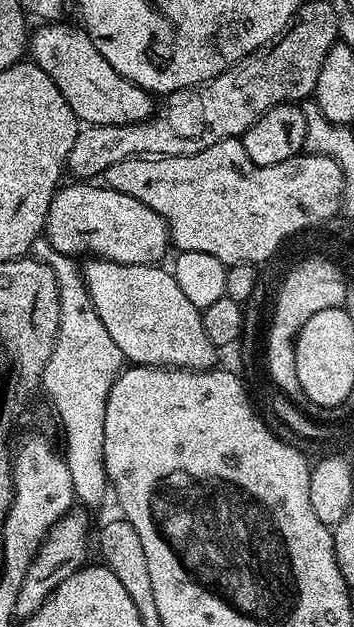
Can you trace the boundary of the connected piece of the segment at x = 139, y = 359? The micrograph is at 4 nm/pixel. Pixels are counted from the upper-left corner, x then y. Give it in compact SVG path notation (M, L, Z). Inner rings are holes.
M88 258L83 261L82 273L94 310L98 312L107 333L114 338L129 365L186 368L193 372L217 367L218 350L206 336L206 326L202 326L200 317L201 309L196 308L194 302L186 298L186 294L182 294L178 282L167 267L150 264L119 264L99 258Z

